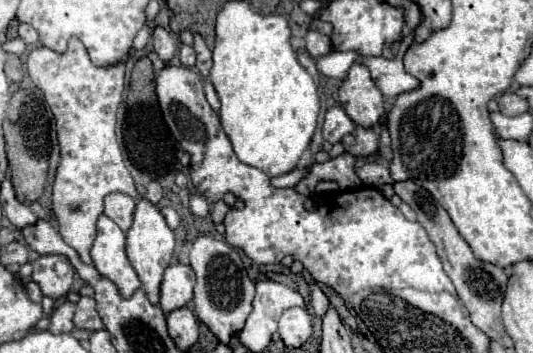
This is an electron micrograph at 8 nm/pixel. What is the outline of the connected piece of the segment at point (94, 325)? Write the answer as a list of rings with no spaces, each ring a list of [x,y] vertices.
[[[81,296],[81,300],[77,302],[77,312],[75,312],[73,322],[75,322],[77,328],[89,330],[89,332],[103,328],[103,320],[95,310],[95,300],[93,298]]]

